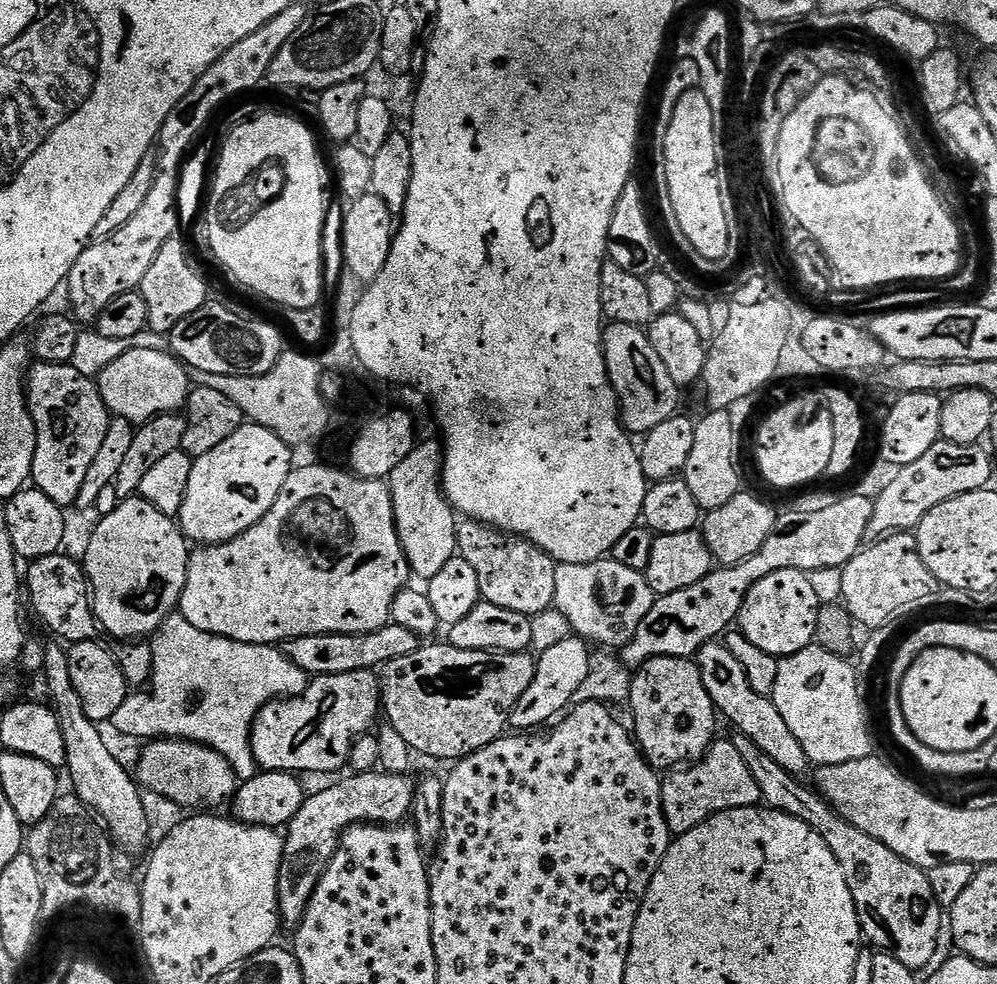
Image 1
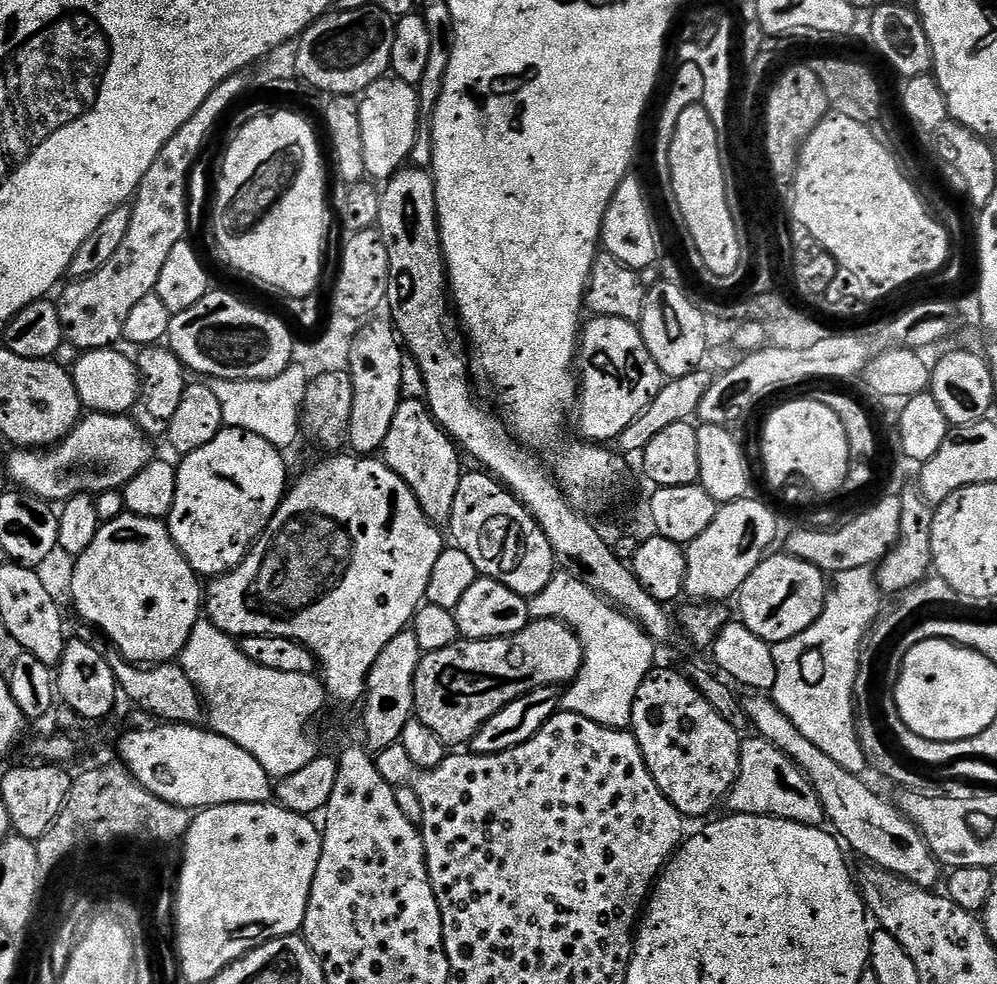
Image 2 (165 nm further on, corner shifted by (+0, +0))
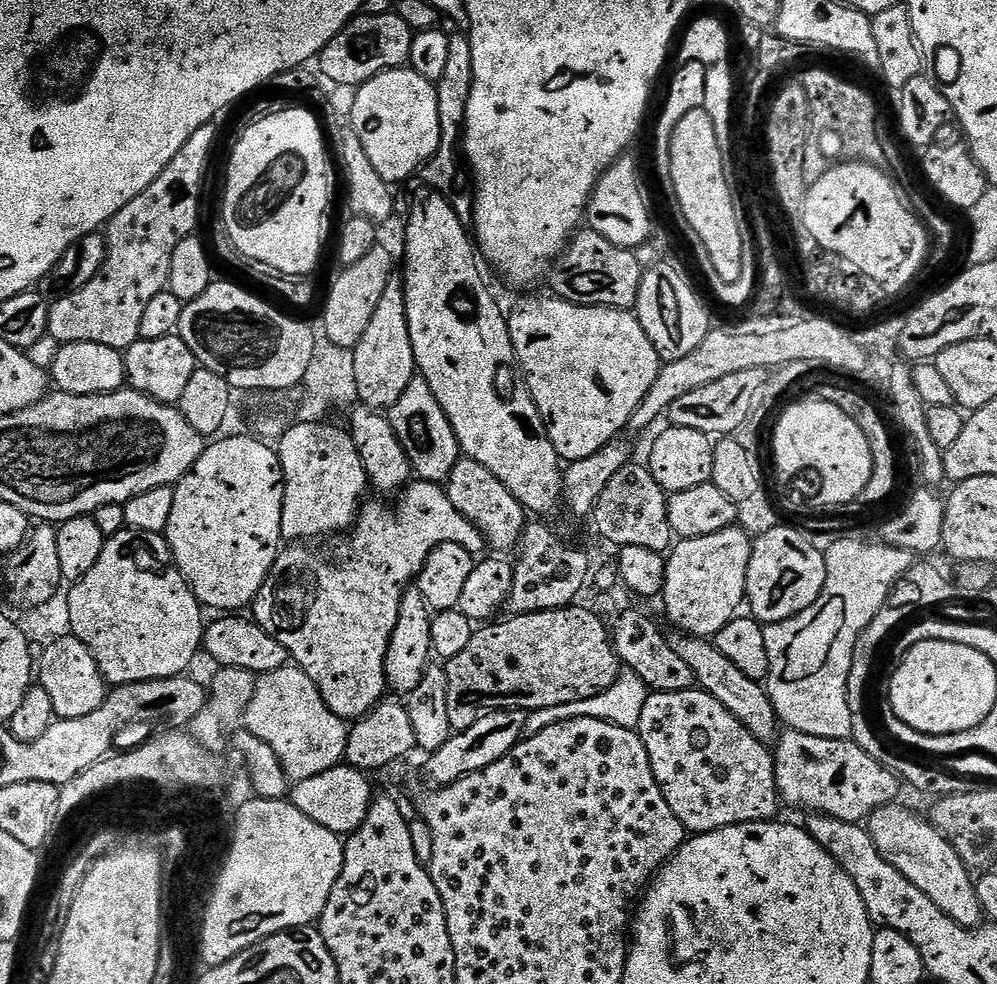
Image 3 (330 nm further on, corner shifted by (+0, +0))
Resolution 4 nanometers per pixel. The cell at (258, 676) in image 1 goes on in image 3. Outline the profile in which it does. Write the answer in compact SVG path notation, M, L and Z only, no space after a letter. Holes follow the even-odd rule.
M289 666L277 672L263 673L248 698L242 724L254 738L260 738L274 750L274 754L278 754L278 762L282 762L282 770L289 781L323 774L345 759L349 721L326 706L318 686L314 686L302 668Z

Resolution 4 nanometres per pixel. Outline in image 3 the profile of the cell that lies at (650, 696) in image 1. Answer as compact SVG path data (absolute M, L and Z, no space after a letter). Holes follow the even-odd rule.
M696 686L680 693L653 691L646 698L646 706L642 706L638 735L646 746L654 778L670 810L674 810L678 822L689 833L713 832L735 824L777 819L776 811L782 808L782 801L776 791L776 764L769 745L754 738L730 710L708 692Z

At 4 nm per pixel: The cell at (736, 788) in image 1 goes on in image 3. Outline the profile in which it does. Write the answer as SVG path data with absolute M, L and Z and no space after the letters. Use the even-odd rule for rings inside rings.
M784 730L779 733L774 744L774 761L776 764L776 791L785 805L792 808L805 808L805 813L819 814L838 818L842 822L859 824L867 821L876 808L893 803L902 789L902 782L885 765L874 762L866 750L862 750L851 739L831 740L818 738L805 732Z

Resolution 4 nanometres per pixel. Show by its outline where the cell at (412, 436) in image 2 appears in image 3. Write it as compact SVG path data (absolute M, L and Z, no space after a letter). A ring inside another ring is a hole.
M419 374L413 376L410 386L402 390L402 398L394 402L387 417L394 434L398 434L398 442L402 442L402 450L406 450L406 458L412 464L413 473L421 480L443 485L462 458L462 453L458 438L450 426L450 418L446 418L442 406L438 406L438 398L434 398L430 382L426 382L426 378Z

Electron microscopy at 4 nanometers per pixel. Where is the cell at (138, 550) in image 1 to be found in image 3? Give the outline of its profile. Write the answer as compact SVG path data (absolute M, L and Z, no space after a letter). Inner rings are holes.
M125 526L120 532L107 537L102 554L98 554L98 562L94 562L90 574L86 574L86 578L77 580L71 585L69 606L71 635L78 637L86 646L86 650L90 650L90 654L94 654L94 662L98 662L100 673L109 685L119 686L121 684L133 684L134 682L146 682L147 680L161 680L171 676L182 676L189 671L188 667L195 662L196 655L201 655L206 627L206 619L204 620L203 616L205 613L202 611L200 601L196 599L195 594L190 590L190 586L184 581L183 574L176 569L176 563L172 560L172 549L168 547L167 539L161 533L134 530Z

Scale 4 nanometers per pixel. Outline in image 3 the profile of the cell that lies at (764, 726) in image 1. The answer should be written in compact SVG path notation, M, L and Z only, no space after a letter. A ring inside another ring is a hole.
M893 802L874 809L867 818L866 827L878 854L886 858L894 870L910 878L910 882L914 882L914 886L918 886L942 914L954 918L954 922L964 928L976 928L981 923L973 873L962 862L952 843L927 819L919 820L900 802Z

